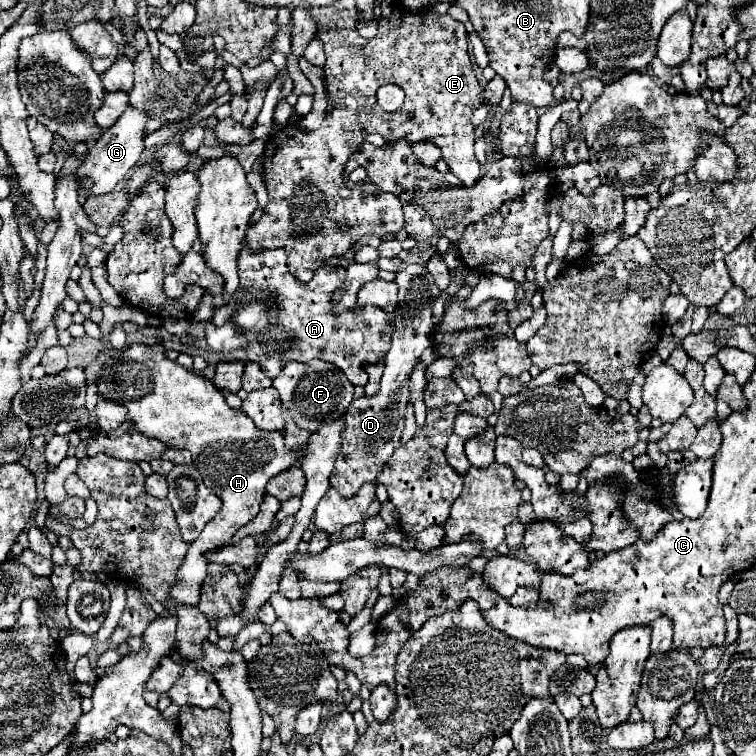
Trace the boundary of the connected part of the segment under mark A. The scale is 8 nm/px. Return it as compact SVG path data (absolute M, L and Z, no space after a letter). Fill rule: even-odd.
M244 243L238 259L238 269L242 281L242 287L238 291L240 297L246 291L254 295L264 291L276 291L276 303L282 309L282 313L268 317L268 305L260 301L242 301L242 307L238 307L238 311L232 317L232 321L248 333L248 359L258 363L268 377L276 377L286 361L310 361L318 357L342 369L352 385L364 387L368 383L366 367L382 361L388 351L392 335L392 313L384 313L380 307L374 305L362 305L358 309L352 307L340 311L332 309L330 295L344 283L344 267L324 265L314 273L312 281L302 283L288 273L286 253L282 249L256 255L250 253L250 249Z

